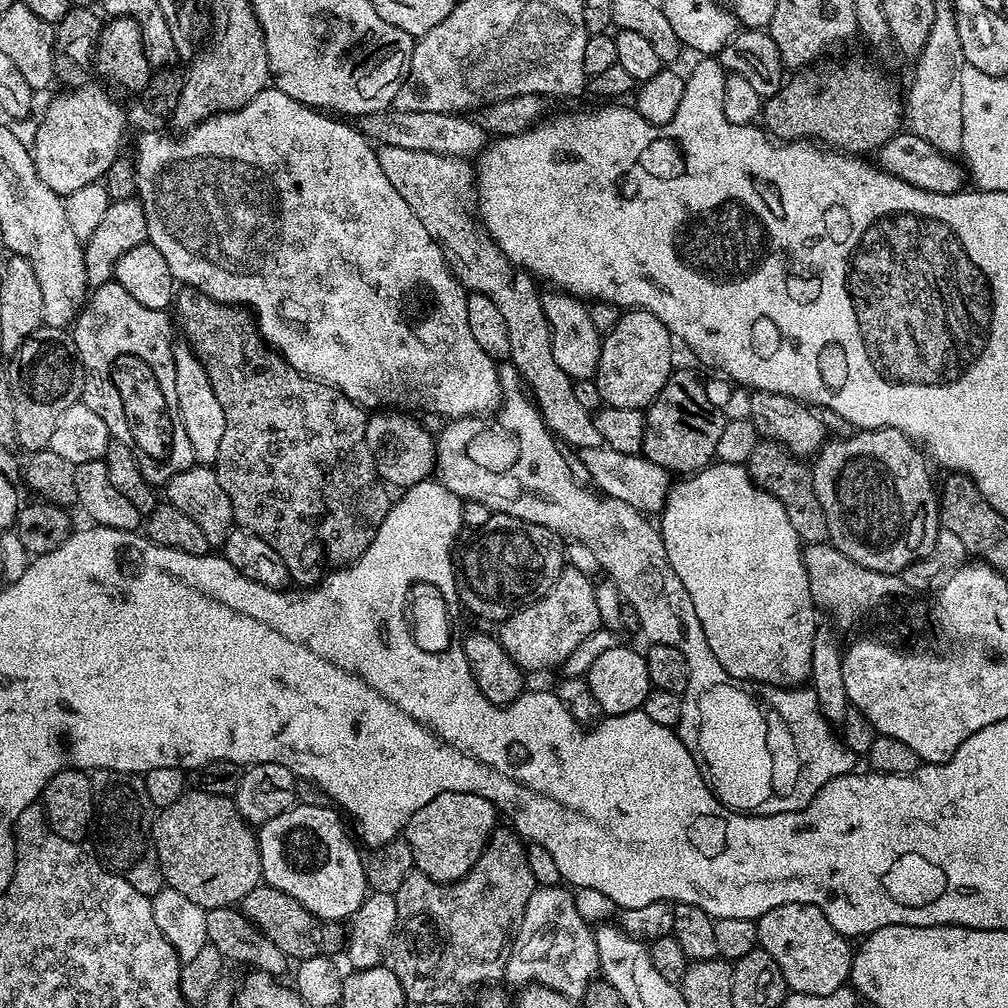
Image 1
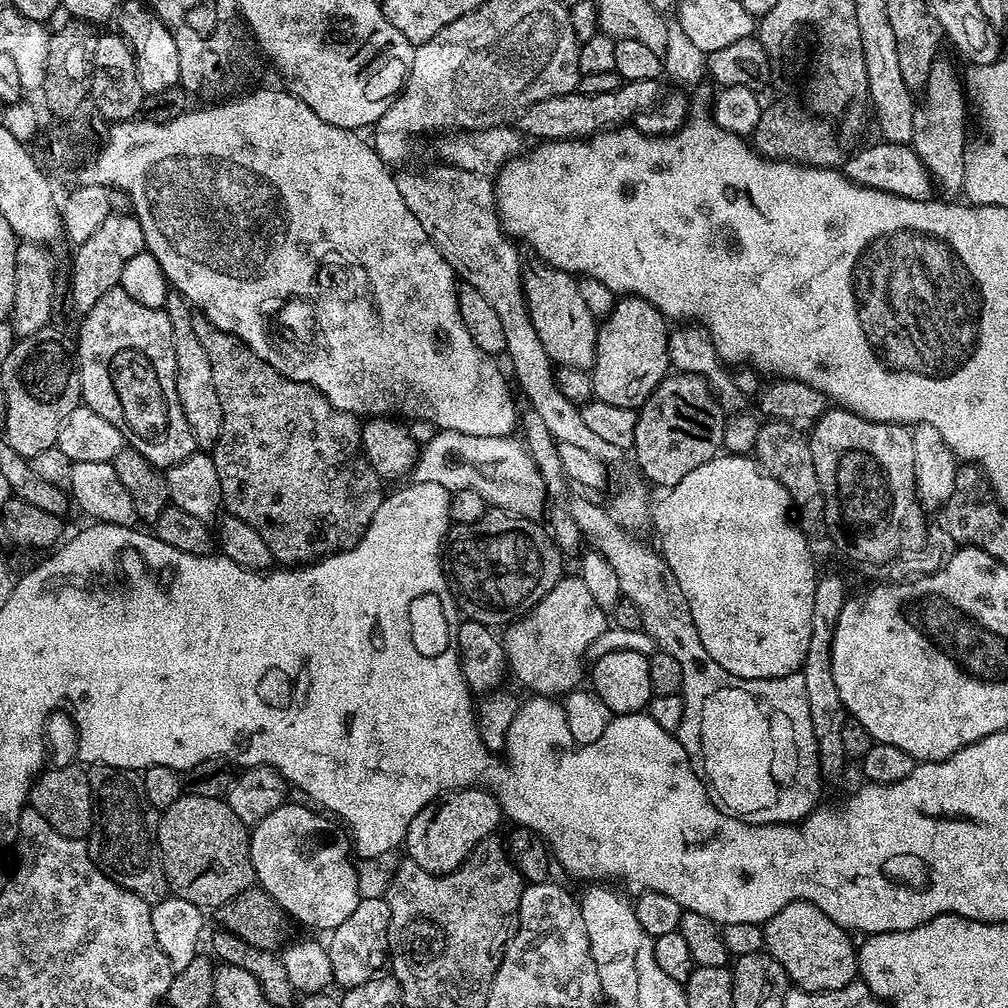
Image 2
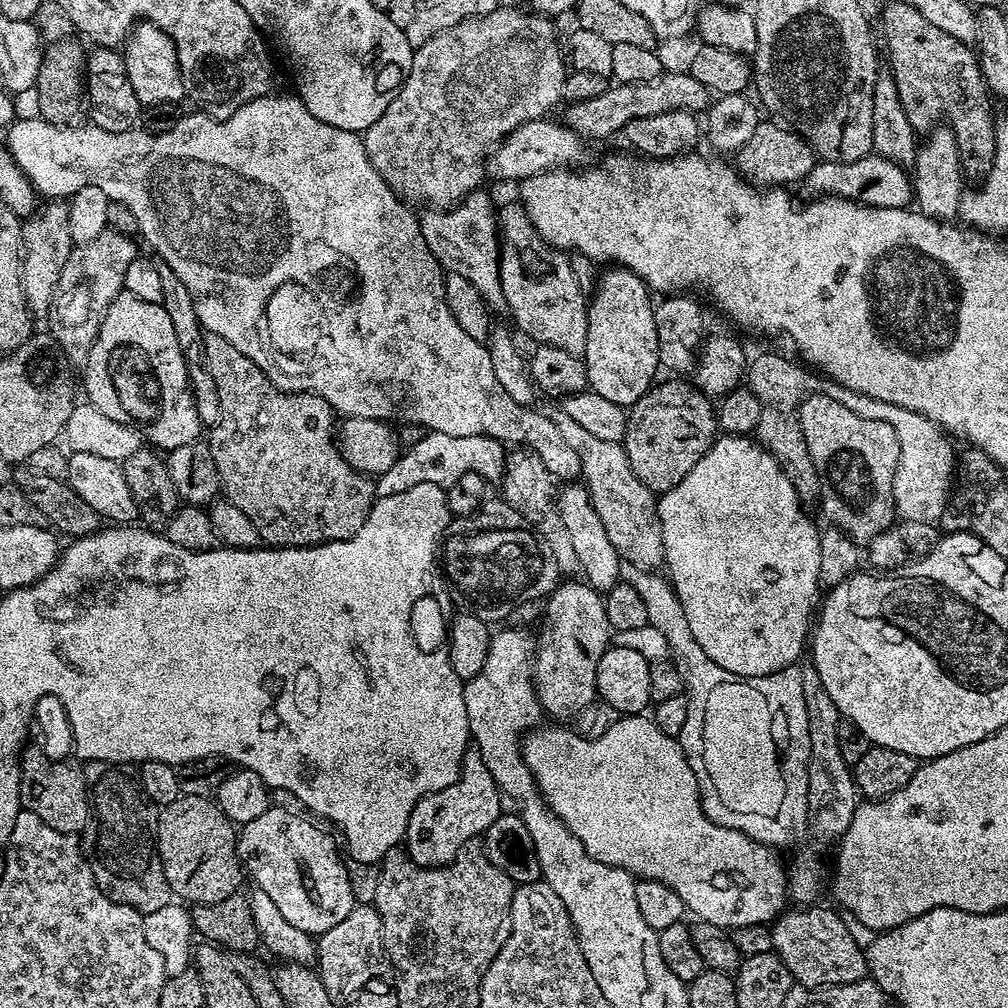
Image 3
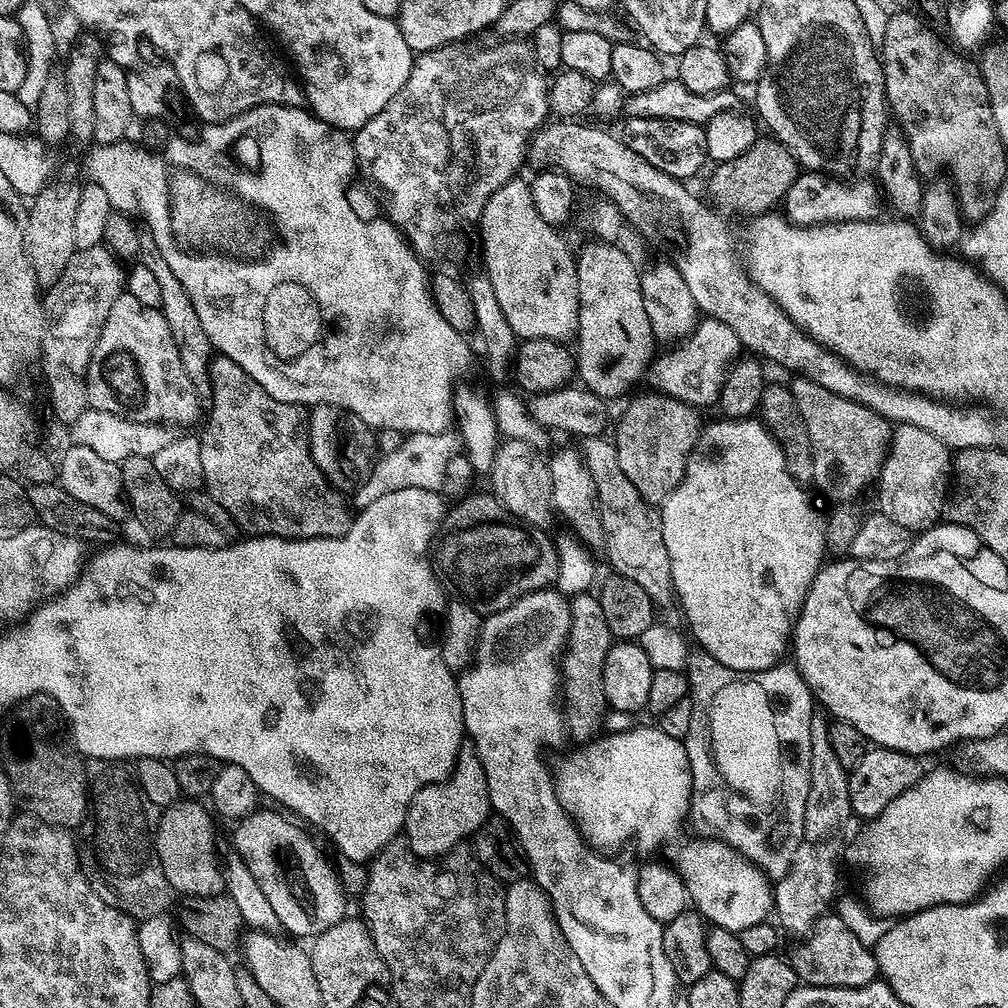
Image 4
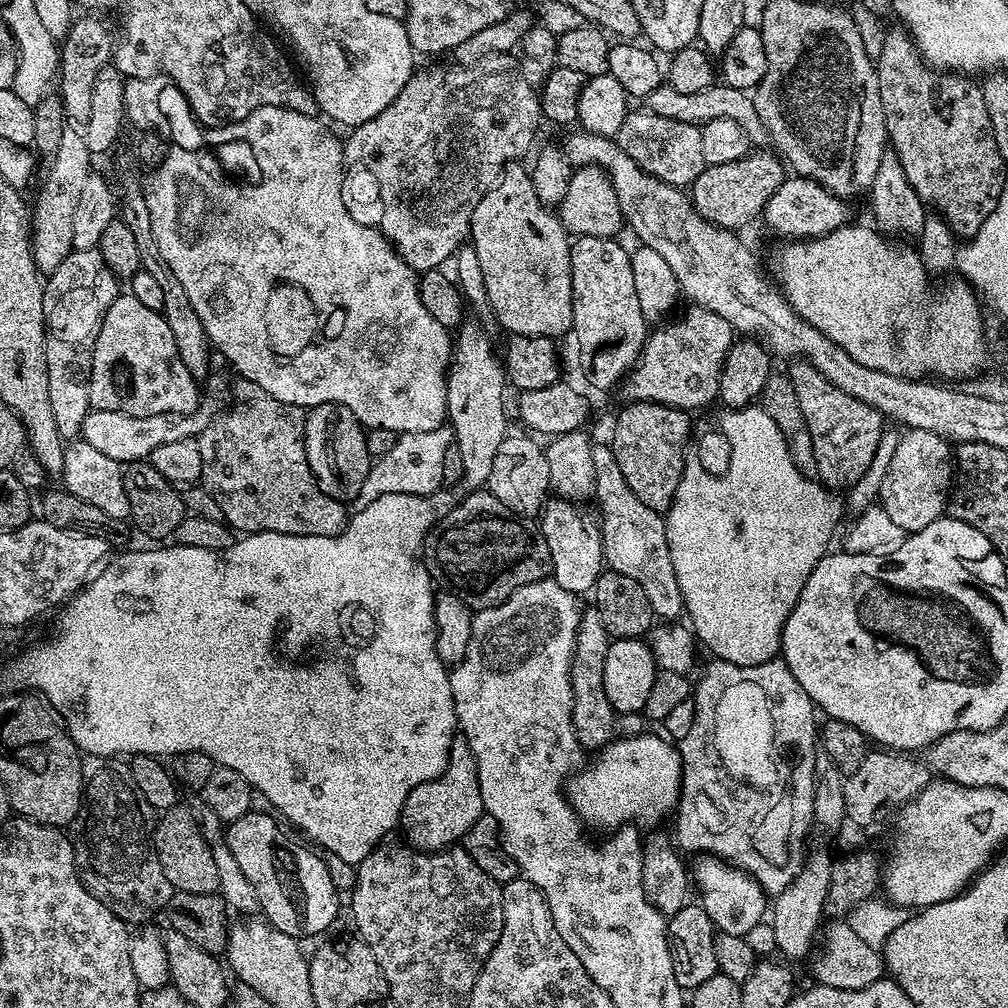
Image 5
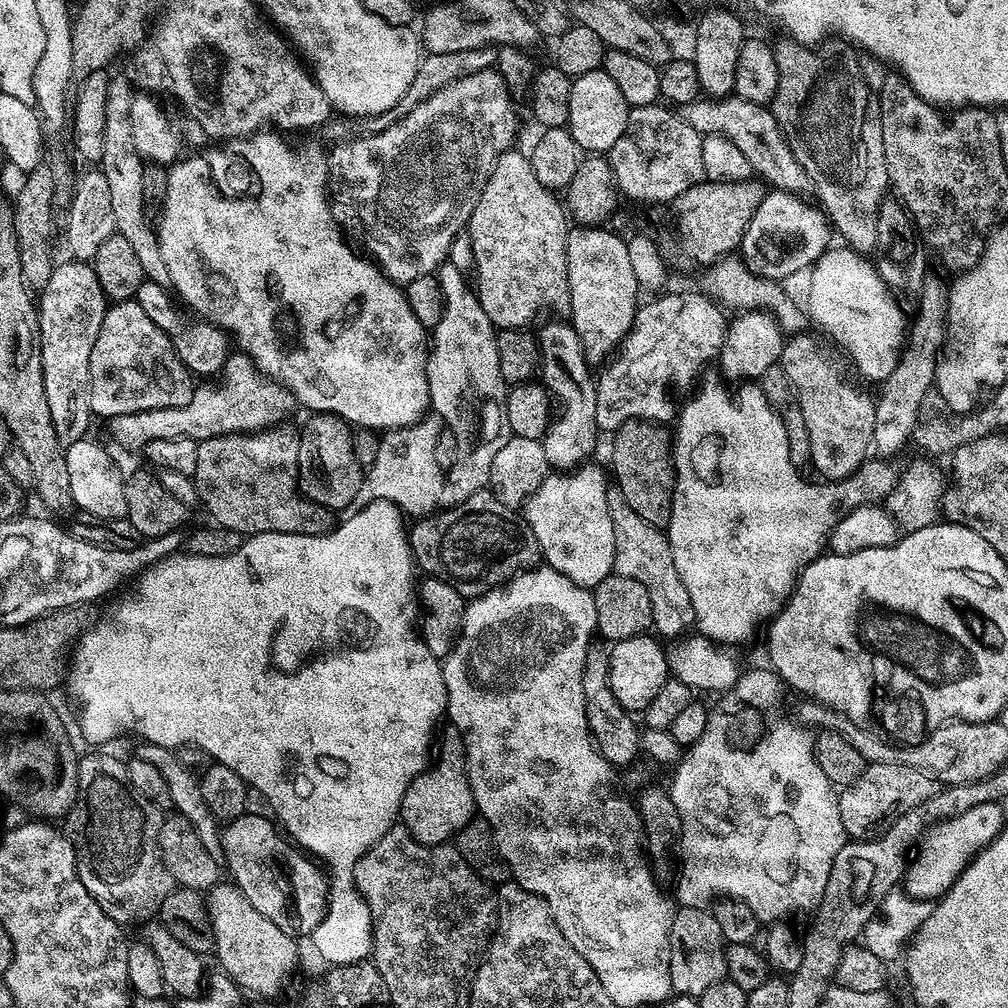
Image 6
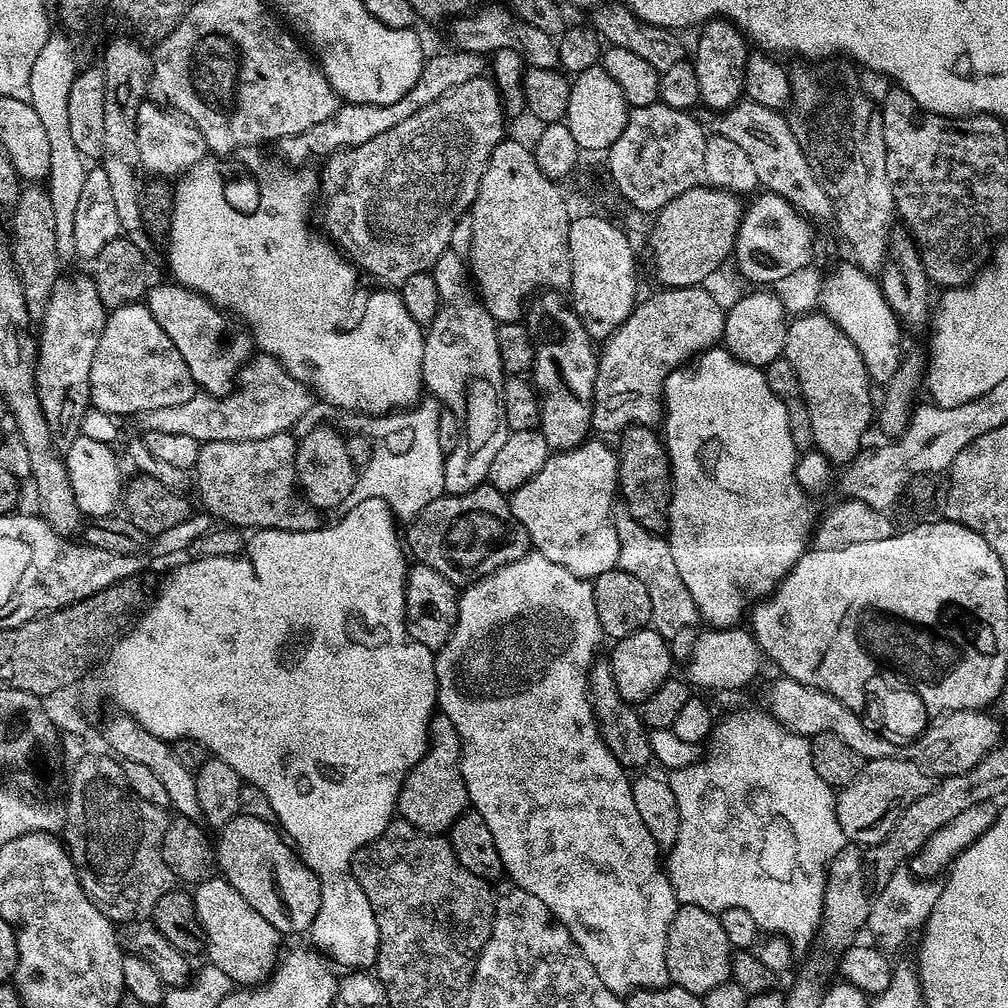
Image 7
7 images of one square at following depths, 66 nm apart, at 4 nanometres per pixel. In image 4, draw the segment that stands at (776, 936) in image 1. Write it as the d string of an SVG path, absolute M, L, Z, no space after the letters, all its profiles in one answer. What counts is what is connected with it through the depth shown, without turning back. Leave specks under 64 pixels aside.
M835 914L821 916L801 940L804 941L790 955L797 981L813 988L861 988L877 979L875 951L858 942Z

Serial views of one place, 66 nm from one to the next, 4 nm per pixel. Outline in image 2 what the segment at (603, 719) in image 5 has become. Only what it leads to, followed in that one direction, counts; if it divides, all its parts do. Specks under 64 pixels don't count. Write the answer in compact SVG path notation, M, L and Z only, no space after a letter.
M565 575L544 597L531 608L529 612L523 613L519 618L513 619L502 632L502 643L504 646L504 659L507 660L511 675L516 675L526 687L529 693L549 698L560 698L565 694L573 692L575 688L581 687L583 678L586 676L586 657L590 650L590 642L598 638L606 627L605 609L594 602L590 590L586 590L586 582L582 582L579 575Z

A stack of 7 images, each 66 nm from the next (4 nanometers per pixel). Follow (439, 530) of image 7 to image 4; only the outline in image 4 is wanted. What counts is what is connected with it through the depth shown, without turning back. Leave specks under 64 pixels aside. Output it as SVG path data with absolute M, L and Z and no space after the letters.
M473 494L453 503L440 521L440 531L434 540L434 571L449 589L457 592L463 603L470 605L481 617L506 610L518 598L531 592L552 588L556 582L560 554L547 531L524 523L496 500L492 494Z

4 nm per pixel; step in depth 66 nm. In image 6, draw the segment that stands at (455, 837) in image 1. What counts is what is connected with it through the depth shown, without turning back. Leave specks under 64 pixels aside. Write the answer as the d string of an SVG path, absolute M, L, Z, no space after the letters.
M451 726L445 727L443 732L434 759L422 774L418 774L418 778L414 778L414 782L410 782L406 798L402 798L399 815L412 839L429 846L449 843L477 815L474 794L468 781L468 767L464 761L464 735Z

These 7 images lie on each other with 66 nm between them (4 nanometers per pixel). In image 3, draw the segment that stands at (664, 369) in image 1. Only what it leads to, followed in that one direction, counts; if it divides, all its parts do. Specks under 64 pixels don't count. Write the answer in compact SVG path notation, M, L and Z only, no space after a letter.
M618 266L609 267L608 272L604 272L600 276L600 281L596 284L596 293L591 293L588 300L588 321L586 322L586 346L582 353L582 359L586 366L586 374L588 375L588 388L591 391L602 394L602 398L606 398L609 402L614 402L618 406L622 406L625 410L632 407L633 404L638 402L638 398L642 398L648 393L649 388L653 387L654 381L657 379L656 371L661 371L661 365L659 360L658 350L658 333L655 326L655 312L654 312L654 300L651 300L650 289L647 284L644 283L642 278L638 278L629 268L621 268Z

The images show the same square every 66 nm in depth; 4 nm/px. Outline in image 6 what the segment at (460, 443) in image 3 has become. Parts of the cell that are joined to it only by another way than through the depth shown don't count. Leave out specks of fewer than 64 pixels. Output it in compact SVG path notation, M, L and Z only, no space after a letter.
M428 414L423 420L411 424L408 428L385 431L384 441L377 446L372 465L367 465L364 481L351 507L359 510L367 506L371 500L385 500L398 505L409 517L423 518L429 515L438 505L445 478L445 469L440 468L438 458L434 458L438 438L445 428L440 417Z

